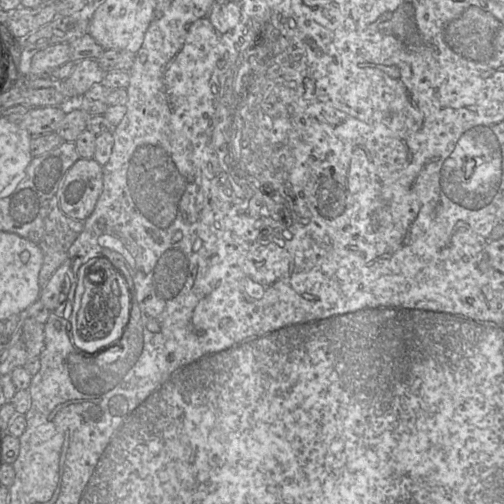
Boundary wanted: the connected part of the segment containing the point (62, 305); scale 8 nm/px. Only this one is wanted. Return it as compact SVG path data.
M69 250L64 263L41 288L39 299L51 311L50 313L61 316L71 324L71 335L79 349L85 352L96 352L122 336L124 327L130 319L131 295L125 278L110 260L105 257L98 258L93 261L93 269L88 269L89 266L77 264L77 258L71 258Z

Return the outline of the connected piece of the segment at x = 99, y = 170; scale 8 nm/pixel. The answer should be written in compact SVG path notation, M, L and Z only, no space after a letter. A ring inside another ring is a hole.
M93 158L78 159L59 189L59 206L68 217L85 221L93 213L103 190L103 167Z

